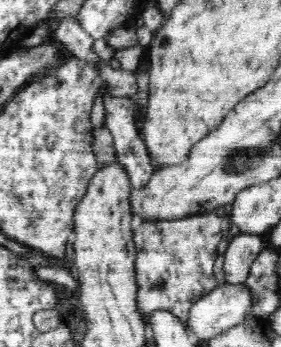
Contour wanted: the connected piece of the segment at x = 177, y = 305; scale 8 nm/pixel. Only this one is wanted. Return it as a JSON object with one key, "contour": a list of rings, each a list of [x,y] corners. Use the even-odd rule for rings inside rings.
{"contour":[[[223,207],[216,209],[215,211],[212,211],[211,213],[207,213],[204,215],[194,215],[193,217],[185,217],[182,219],[171,219],[171,220],[147,220],[147,219],[143,219],[141,221],[138,221],[133,229],[134,231],[134,245],[136,248],[136,263],[135,263],[135,281],[137,281],[137,310],[142,314],[142,316],[145,316],[145,321],[146,318],[149,317],[149,314],[151,314],[151,312],[155,312],[155,310],[166,310],[167,312],[171,312],[173,313],[186,327],[187,327],[187,318],[189,316],[189,310],[192,307],[192,305],[194,304],[194,302],[197,302],[200,298],[203,298],[203,296],[205,296],[206,294],[209,294],[211,292],[211,290],[213,290],[214,288],[217,288],[219,286],[219,282],[217,282],[214,273],[213,273],[213,266],[215,266],[215,264],[213,262],[215,262],[216,256],[217,256],[217,246],[219,246],[219,242],[221,242],[221,240],[223,239],[228,239],[225,238],[225,236],[229,236],[230,238],[230,234],[229,234],[229,228],[230,228],[230,214],[227,214],[227,212],[225,212],[225,209]]]}

